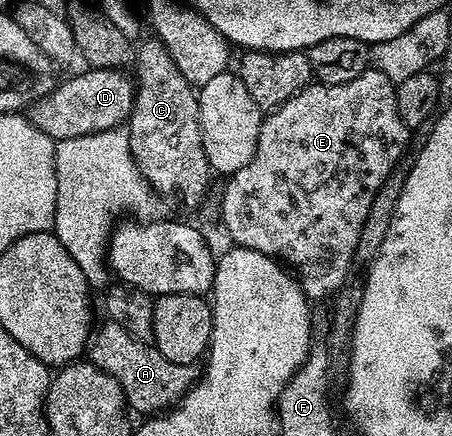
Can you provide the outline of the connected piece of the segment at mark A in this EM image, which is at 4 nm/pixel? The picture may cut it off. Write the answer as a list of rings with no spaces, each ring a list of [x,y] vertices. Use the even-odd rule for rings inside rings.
[[[107,320],[92,333],[87,356],[96,368],[111,374],[125,395],[126,405],[134,413],[160,414],[173,407],[195,383],[192,364],[171,362],[151,342],[137,340],[118,323]]]

